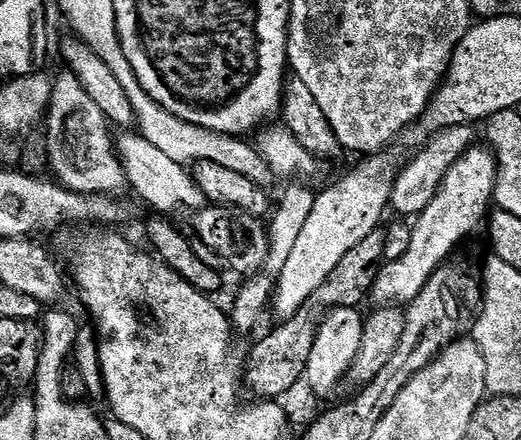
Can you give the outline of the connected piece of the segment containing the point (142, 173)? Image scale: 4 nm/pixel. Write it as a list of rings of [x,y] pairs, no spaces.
[[[128,131],[123,134],[118,141],[118,152],[123,158],[124,168],[130,178],[130,187],[136,191],[135,196],[139,198],[145,206],[149,205],[160,215],[172,215],[179,209],[192,209],[200,211],[205,208],[206,200],[193,174],[185,166],[174,163],[170,155],[158,151],[154,143],[150,143],[141,135]]]

